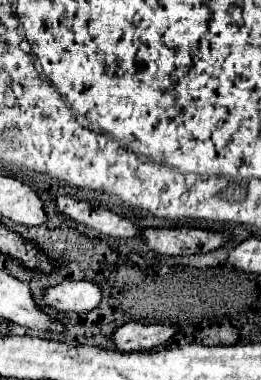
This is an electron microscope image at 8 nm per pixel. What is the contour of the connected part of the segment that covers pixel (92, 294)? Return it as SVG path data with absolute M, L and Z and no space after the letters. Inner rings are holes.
M64 280L42 290L46 306L58 312L90 312L100 304L100 288L86 280Z

